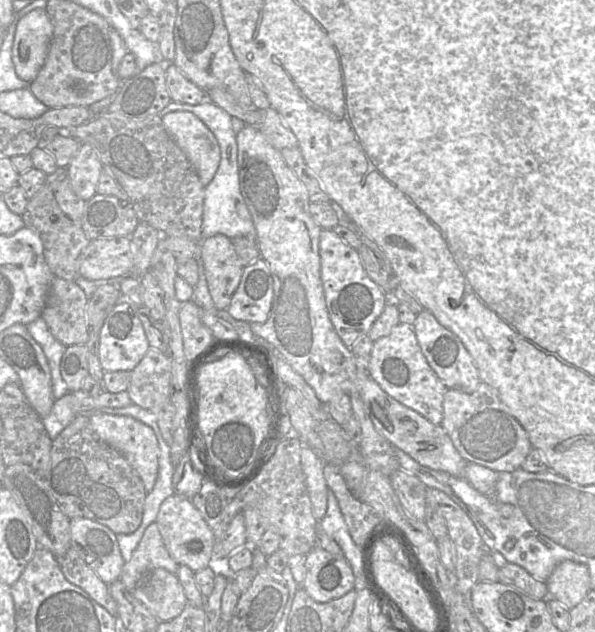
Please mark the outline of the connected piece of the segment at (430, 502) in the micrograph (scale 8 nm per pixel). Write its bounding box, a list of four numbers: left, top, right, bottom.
[426,488,491,595]

